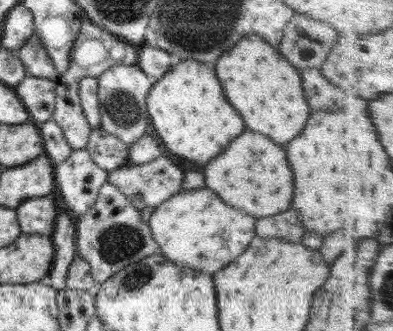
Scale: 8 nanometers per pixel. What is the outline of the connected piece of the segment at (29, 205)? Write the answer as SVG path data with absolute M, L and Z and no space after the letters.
M37 197L24 201L16 209L22 233L51 236L58 211L52 197Z

